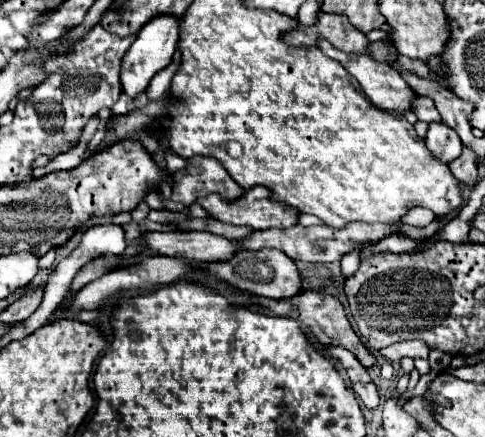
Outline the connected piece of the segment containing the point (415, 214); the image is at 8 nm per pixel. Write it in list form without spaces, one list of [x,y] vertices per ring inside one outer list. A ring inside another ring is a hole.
[[[411,209],[407,215],[405,215],[405,221],[409,225],[417,225],[417,227],[425,227],[433,221],[433,213],[429,213],[429,209]]]

